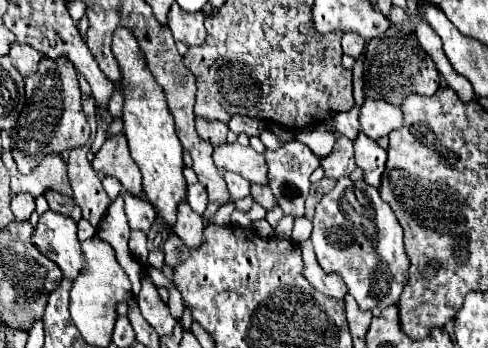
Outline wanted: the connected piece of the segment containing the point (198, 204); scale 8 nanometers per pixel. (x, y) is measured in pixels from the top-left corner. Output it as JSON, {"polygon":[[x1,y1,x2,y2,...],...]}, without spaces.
{"polygon":[[198,184,194,186,188,186,188,204,192,204,192,210,198,212,198,214,204,214,206,210,206,204,208,204,208,192,200,190]]}

